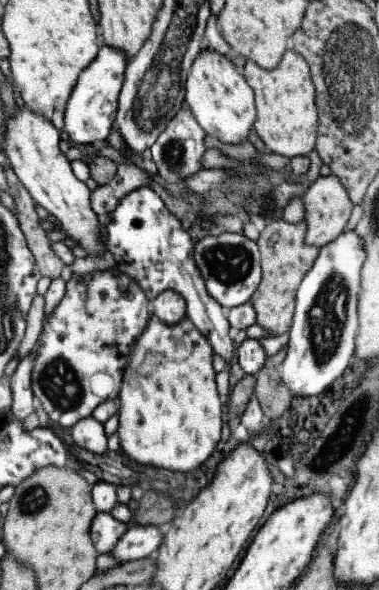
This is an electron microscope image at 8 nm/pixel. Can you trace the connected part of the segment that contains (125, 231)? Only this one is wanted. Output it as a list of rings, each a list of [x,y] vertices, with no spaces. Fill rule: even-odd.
[[[150,186],[135,189],[119,200],[119,203],[109,215],[103,215],[101,221],[107,225],[106,246],[115,260],[114,268],[134,279],[136,284],[145,292],[150,302],[162,291],[173,290],[179,292],[186,301],[186,317],[191,319],[193,325],[210,341],[214,353],[225,359],[228,371],[230,361],[235,356],[235,342],[231,337],[233,328],[226,318],[226,309],[208,294],[205,280],[199,268],[195,266],[195,261],[193,261],[194,243],[189,236],[190,233],[181,228],[179,218],[167,210],[163,199]]]

